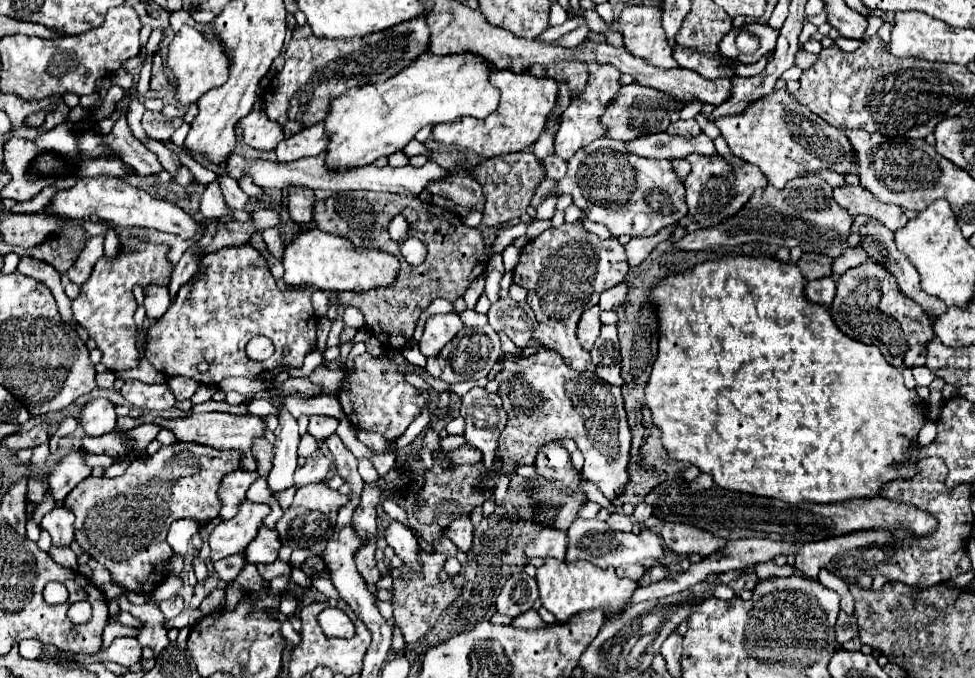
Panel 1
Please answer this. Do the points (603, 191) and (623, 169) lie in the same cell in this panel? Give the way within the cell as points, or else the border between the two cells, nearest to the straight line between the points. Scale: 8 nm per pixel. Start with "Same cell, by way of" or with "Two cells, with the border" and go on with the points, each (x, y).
Same cell, by way of (629, 186)

